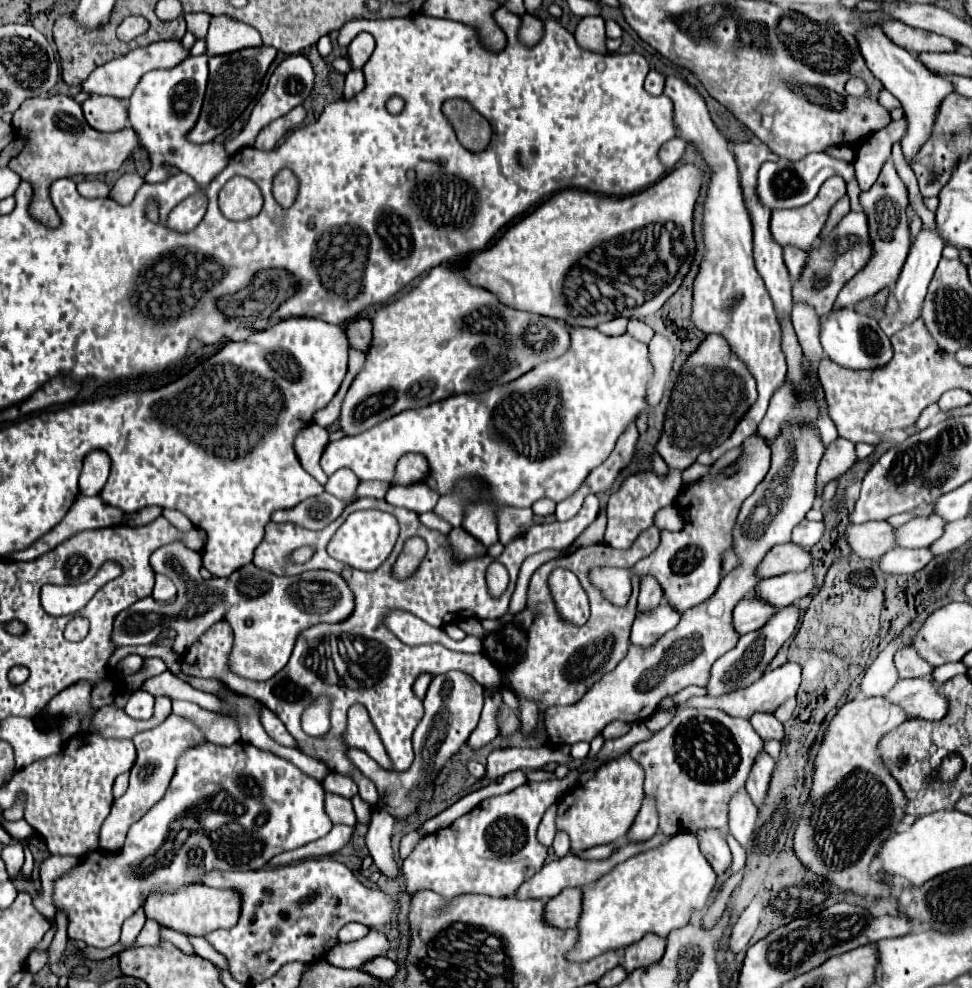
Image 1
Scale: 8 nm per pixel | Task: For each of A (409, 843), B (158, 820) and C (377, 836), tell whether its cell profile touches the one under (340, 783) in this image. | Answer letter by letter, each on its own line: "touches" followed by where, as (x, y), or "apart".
A: apart
B: touches (322, 787)
C: apart

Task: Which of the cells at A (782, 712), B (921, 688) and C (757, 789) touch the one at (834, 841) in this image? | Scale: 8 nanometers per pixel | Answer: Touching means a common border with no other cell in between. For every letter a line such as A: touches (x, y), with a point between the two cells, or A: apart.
A: apart
B: touches (897, 707)
C: apart

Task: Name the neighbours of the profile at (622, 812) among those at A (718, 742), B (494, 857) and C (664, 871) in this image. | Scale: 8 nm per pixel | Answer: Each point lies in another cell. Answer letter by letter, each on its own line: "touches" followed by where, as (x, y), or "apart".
A: touches (642, 768)
B: touches (561, 795)
C: apart

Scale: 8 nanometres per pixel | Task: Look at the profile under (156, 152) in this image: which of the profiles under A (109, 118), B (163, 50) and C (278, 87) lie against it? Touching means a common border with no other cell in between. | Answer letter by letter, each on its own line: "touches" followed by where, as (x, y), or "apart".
A: touches (127, 114)
B: touches (154, 70)
C: touches (225, 149)

